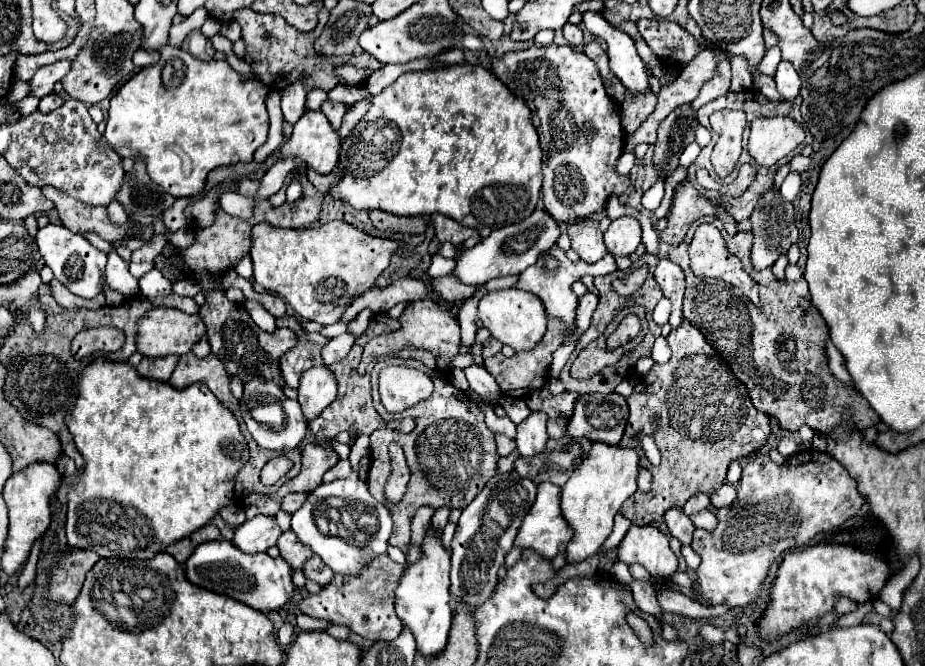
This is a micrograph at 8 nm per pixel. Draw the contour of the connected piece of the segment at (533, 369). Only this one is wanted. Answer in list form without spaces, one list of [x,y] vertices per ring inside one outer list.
[[[548,320],[548,330],[542,336],[542,340],[526,352],[516,352],[512,358],[506,358],[504,354],[494,354],[490,358],[486,358],[486,370],[496,378],[500,392],[508,398],[526,398],[532,390],[542,388],[548,378],[550,378],[550,362],[552,362],[552,352],[556,348],[562,346],[562,338],[564,338],[564,326],[560,320]]]

